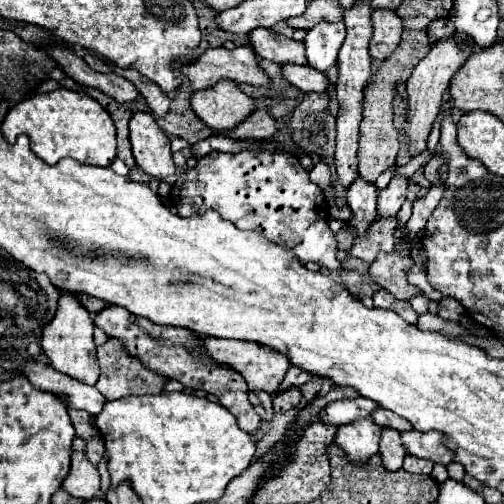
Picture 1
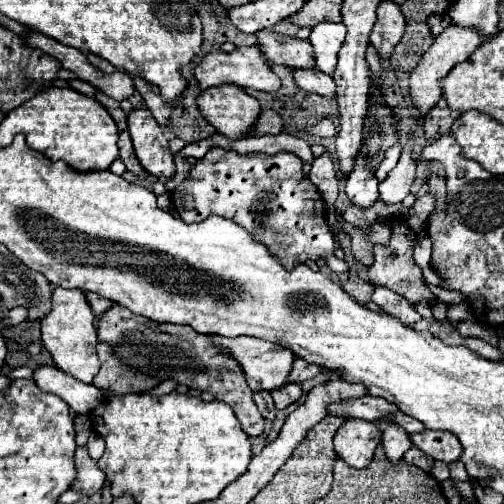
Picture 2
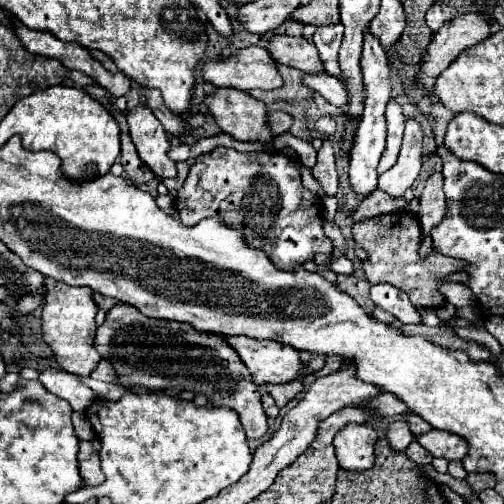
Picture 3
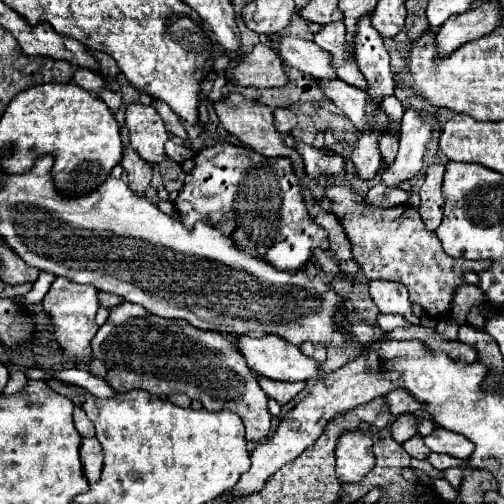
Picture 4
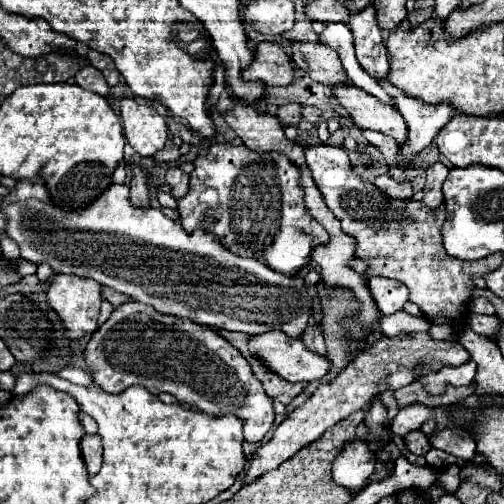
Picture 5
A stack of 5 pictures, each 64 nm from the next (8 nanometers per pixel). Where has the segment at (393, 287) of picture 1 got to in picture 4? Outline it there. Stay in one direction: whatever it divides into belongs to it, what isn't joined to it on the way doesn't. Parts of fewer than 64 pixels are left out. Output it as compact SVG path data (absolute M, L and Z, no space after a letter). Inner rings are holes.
M296 144L296 150L304 158L306 174L324 188L324 196L330 200L332 212L340 220L346 236L352 242L352 258L360 264L368 280L394 280L402 282L410 292L410 302L424 308L426 316L448 316L454 306L456 290L466 284L464 274L482 272L492 266L492 260L456 260L450 258L436 236L428 230L420 208L400 204L392 208L380 208L366 202L366 196L356 192L346 178L346 160L326 148L314 148L308 144Z

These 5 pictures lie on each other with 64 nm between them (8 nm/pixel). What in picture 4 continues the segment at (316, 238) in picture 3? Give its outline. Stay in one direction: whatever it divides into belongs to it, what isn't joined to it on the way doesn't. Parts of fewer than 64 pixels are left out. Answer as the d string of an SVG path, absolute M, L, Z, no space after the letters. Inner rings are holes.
M218 142L210 148L204 148L194 158L194 170L186 176L184 188L174 202L180 222L186 228L192 228L196 222L204 220L214 228L226 232L234 238L234 244L248 252L250 256L260 256L266 260L268 250L278 242L286 244L292 256L298 254L300 268L304 268L304 248L310 242L310 256L314 248L328 248L328 234L320 228L308 214L304 206L304 196L300 192L298 176L288 158L268 158L252 148L234 146L230 142Z

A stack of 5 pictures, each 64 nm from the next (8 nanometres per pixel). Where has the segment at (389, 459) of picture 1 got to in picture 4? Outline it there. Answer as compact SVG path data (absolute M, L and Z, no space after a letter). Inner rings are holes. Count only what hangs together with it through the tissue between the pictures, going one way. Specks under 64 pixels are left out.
M404 414L404 416L398 416L394 422L392 422L392 438L396 442L406 442L410 436L416 434L416 424L418 424L418 416L414 414Z

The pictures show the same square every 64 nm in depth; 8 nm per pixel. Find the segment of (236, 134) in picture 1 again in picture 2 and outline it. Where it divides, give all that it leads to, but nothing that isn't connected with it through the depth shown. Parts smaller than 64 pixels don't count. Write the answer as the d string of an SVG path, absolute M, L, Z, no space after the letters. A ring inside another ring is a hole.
M262 110L256 126L252 128L252 136L264 136L264 134L280 134L284 130L284 120L274 110Z

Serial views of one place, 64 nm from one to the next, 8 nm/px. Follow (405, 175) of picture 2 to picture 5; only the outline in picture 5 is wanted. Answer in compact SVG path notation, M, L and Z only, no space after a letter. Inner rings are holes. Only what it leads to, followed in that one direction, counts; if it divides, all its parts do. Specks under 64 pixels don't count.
M388 80L378 82L392 96L394 106L400 110L400 114L408 124L408 140L402 146L402 156L404 164L410 164L410 160L416 158L416 154L434 140L434 136L442 130L442 126L446 126L454 118L458 110L452 108L452 104L448 102L424 104L422 100L406 96L400 88L390 84Z

